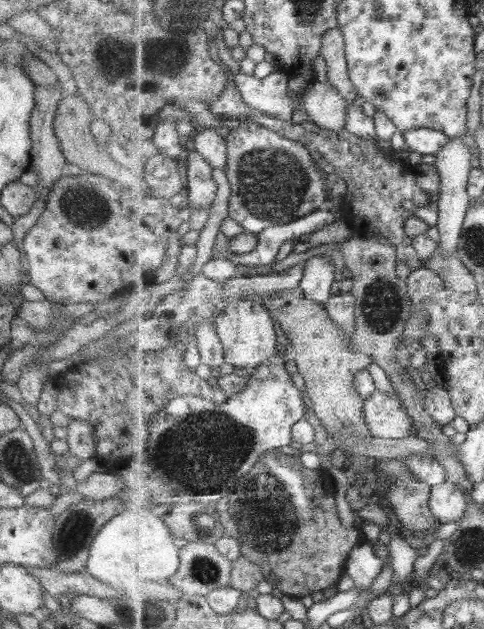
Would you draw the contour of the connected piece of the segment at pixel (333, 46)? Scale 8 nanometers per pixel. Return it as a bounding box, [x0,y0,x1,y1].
[320,29,359,103]

